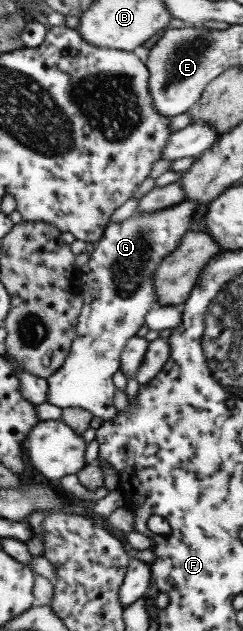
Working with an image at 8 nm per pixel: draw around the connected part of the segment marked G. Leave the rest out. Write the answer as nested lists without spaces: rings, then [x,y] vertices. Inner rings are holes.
[[[181,201],[172,207],[164,207],[150,213],[134,213],[134,215],[120,222],[108,222],[102,231],[102,235],[94,243],[94,250],[90,254],[89,261],[78,267],[80,295],[82,305],[76,324],[76,335],[70,344],[68,354],[62,362],[62,366],[54,370],[54,374],[45,380],[48,383],[46,403],[56,405],[61,410],[68,407],[80,407],[90,411],[93,417],[101,420],[114,418],[116,409],[112,405],[113,391],[112,374],[119,369],[120,352],[126,345],[126,340],[134,336],[141,325],[144,325],[144,315],[148,310],[158,304],[154,295],[154,283],[152,274],[154,268],[160,265],[161,260],[177,248],[180,238],[190,231],[192,215],[198,201]]]

